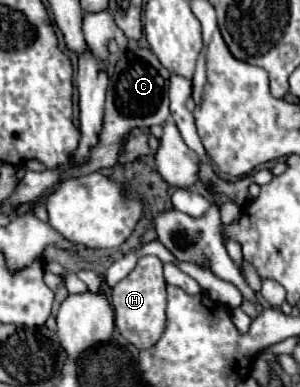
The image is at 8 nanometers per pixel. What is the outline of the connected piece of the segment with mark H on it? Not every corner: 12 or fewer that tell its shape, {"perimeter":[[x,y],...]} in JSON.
{"perimeter":[[143,256],[111,290],[115,326],[135,348],[165,330],[163,262]]}

